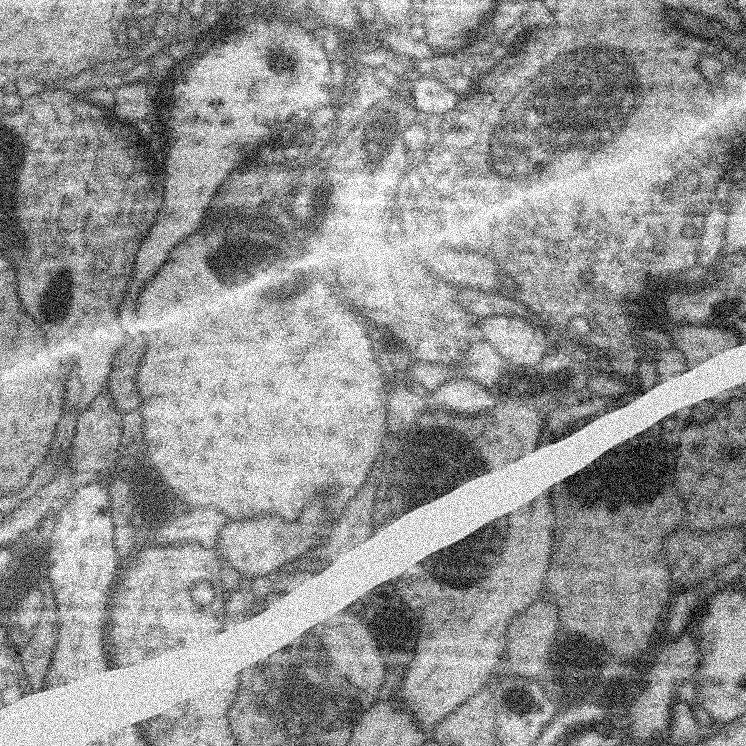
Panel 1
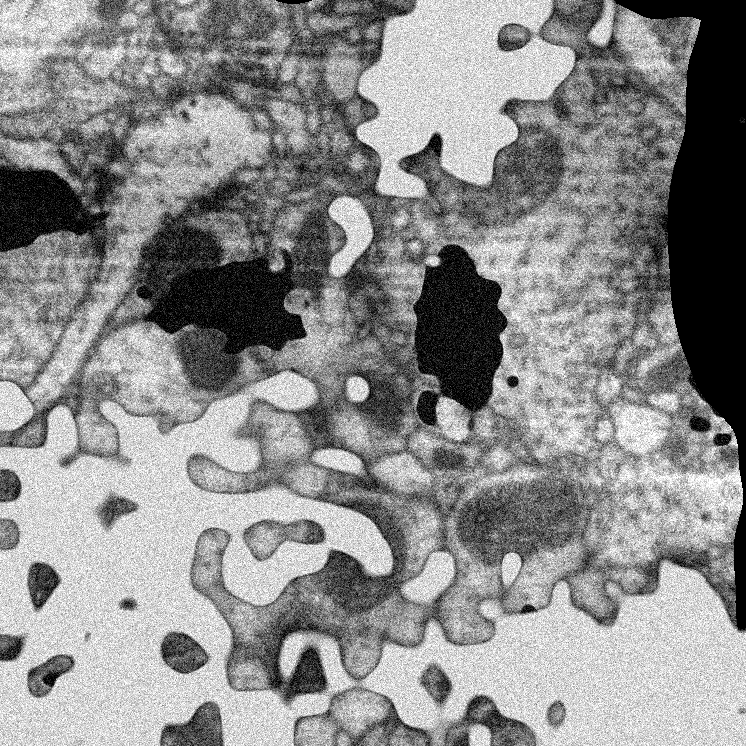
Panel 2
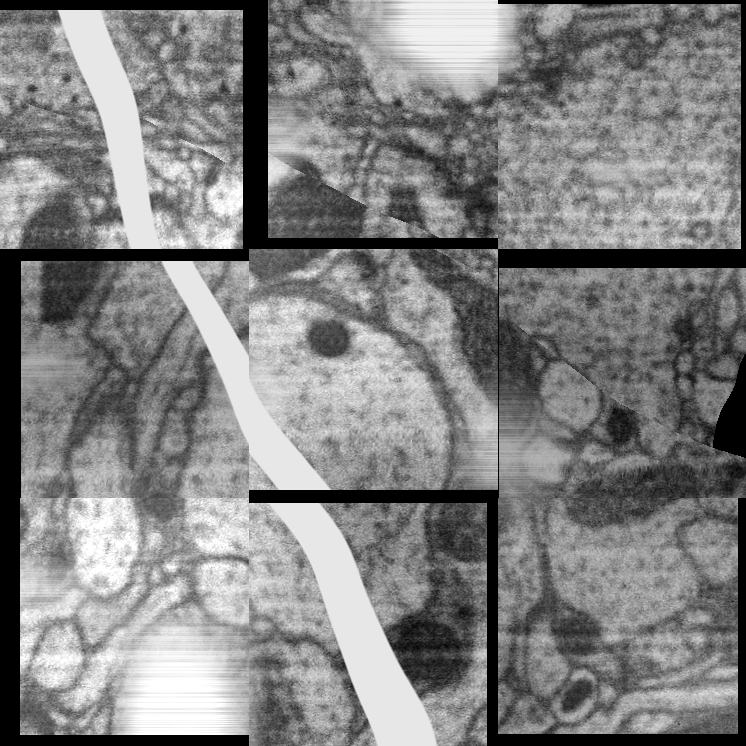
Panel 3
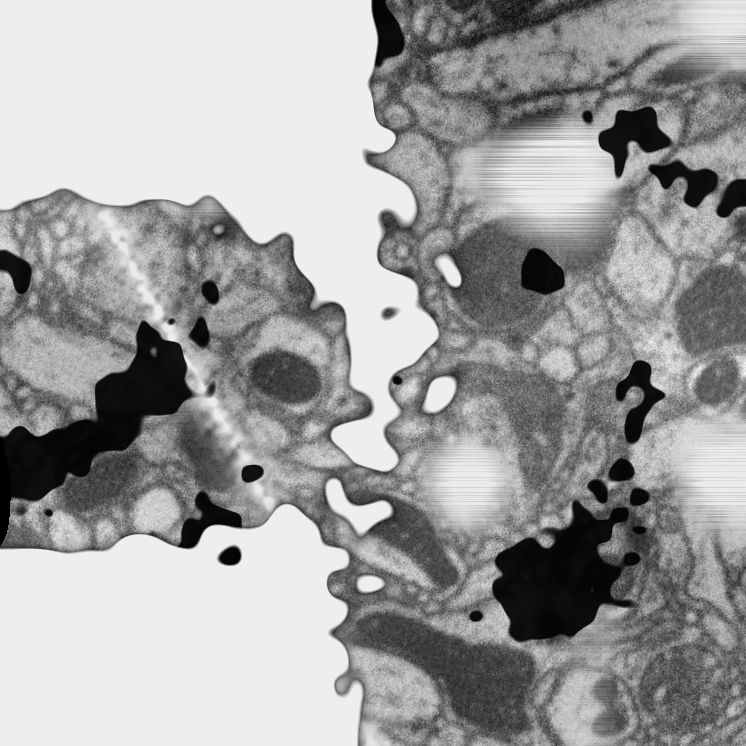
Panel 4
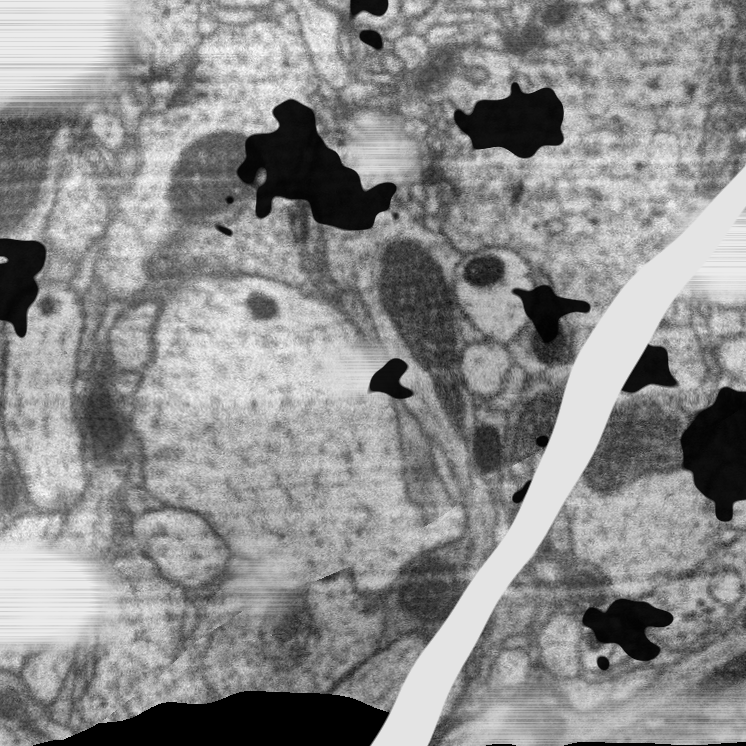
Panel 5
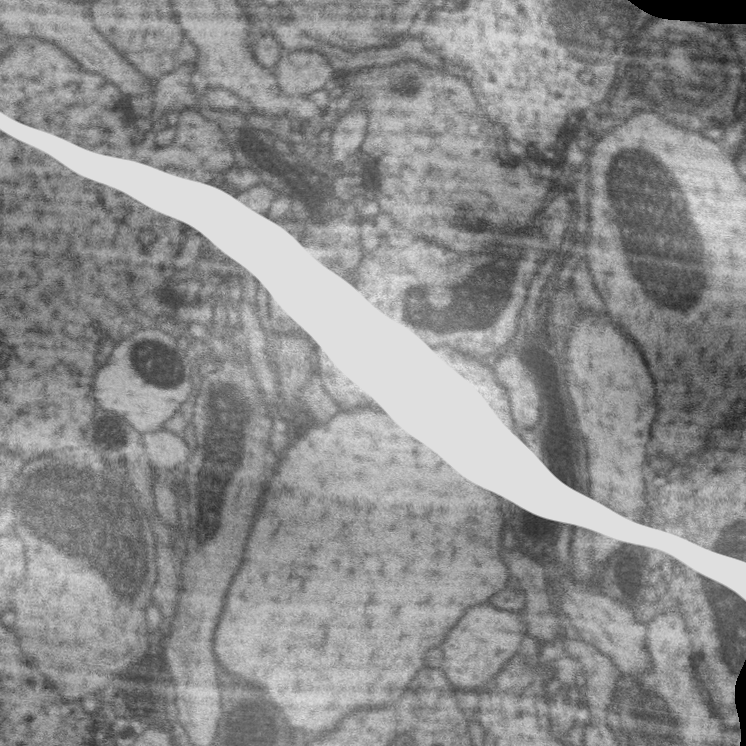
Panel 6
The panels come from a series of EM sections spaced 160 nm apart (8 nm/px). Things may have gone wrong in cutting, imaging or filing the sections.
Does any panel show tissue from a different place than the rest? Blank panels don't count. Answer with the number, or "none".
4

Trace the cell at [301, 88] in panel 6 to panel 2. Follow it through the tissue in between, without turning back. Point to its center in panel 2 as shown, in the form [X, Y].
[344, 74]

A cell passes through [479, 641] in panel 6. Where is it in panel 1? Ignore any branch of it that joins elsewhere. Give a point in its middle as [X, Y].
[256, 548]

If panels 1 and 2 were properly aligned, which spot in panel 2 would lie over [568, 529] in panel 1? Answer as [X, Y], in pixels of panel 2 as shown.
[469, 558]

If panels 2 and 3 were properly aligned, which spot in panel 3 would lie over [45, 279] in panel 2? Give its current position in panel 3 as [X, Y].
[149, 270]

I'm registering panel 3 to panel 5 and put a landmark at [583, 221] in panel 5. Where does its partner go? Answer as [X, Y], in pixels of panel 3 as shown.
[618, 300]

